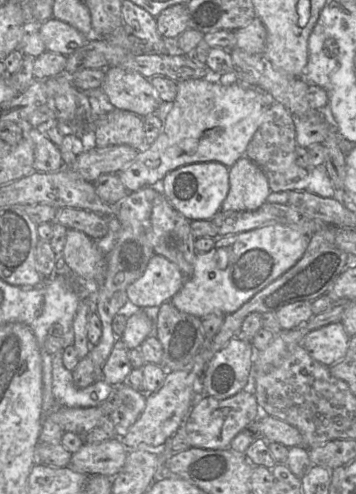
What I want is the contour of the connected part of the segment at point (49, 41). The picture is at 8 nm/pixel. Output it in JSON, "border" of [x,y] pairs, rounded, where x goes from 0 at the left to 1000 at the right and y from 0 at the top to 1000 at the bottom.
{"border":[[[149,34],[115,47],[112,75],[129,103],[183,113],[228,97],[247,81],[242,73],[191,47]]]}

